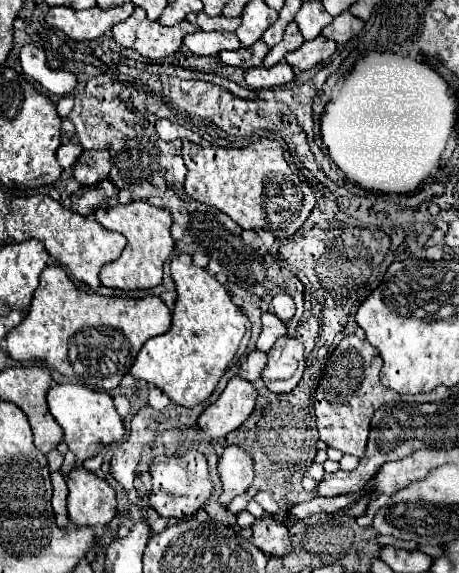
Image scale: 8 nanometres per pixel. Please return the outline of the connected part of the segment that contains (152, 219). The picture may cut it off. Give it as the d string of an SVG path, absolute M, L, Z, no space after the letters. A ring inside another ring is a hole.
M138 200L138 202L130 202L126 206L116 204L116 206L98 208L98 212L94 212L94 216L104 228L116 230L116 232L124 234L128 240L120 258L102 268L100 282L104 286L120 288L120 290L136 290L136 288L148 290L148 288L158 286L162 282L164 262L168 260L168 256L174 250L174 240L170 236L172 214L168 210L162 210L162 208L156 208L148 202Z

